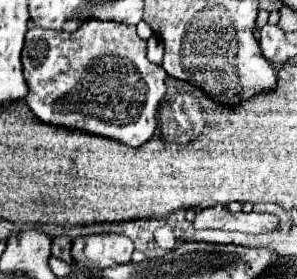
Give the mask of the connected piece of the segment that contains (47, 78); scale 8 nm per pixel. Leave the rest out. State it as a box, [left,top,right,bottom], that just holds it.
[21,19,167,147]

